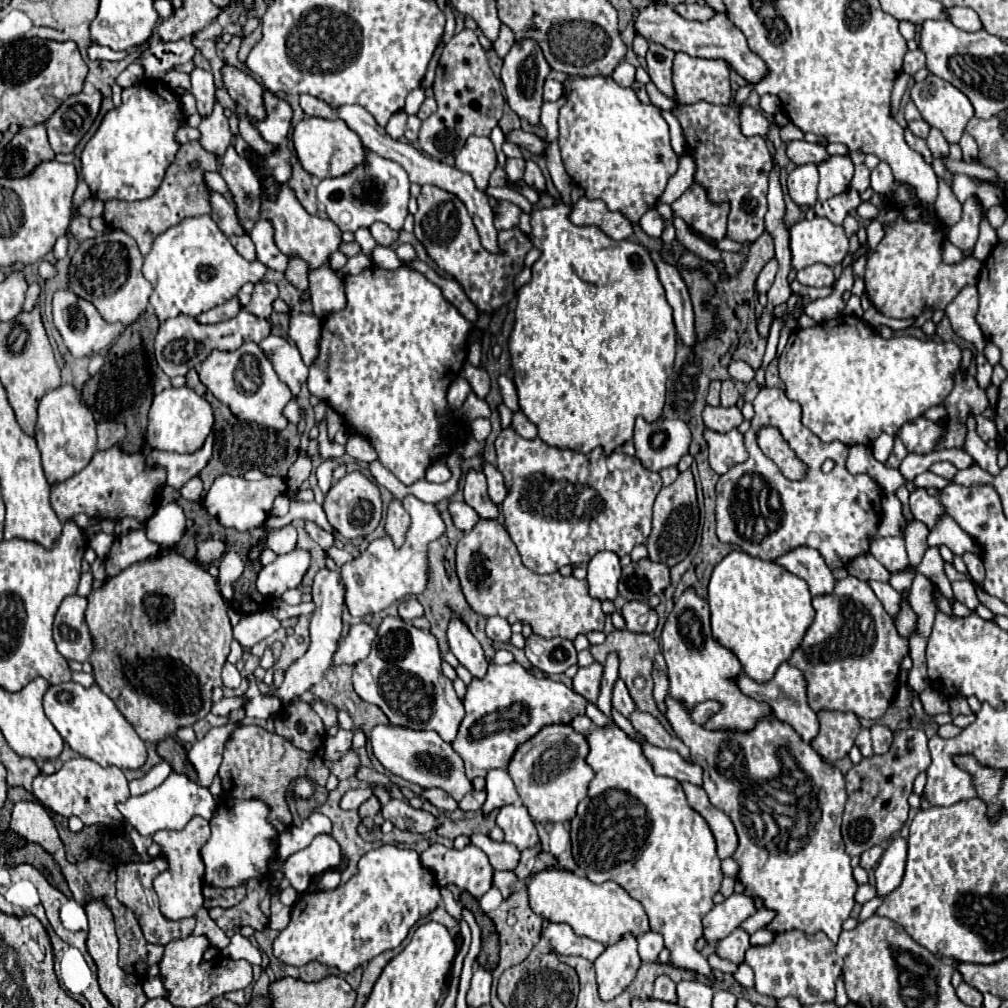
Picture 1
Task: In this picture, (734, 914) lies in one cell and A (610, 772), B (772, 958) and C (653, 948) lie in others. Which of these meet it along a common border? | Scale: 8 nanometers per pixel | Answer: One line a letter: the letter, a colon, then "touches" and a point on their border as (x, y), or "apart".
A: touches (701, 921)
B: apart
C: apart

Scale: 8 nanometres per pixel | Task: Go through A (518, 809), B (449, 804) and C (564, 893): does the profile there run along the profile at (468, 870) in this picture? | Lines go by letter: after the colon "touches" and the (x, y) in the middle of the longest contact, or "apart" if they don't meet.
A: apart
B: apart
C: apart

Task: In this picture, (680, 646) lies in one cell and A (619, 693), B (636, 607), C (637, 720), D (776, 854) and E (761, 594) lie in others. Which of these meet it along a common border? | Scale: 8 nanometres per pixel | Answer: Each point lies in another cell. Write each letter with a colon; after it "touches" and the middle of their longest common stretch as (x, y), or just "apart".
A: apart
B: apart
C: apart
D: touches (716, 714)
E: touches (717, 641)

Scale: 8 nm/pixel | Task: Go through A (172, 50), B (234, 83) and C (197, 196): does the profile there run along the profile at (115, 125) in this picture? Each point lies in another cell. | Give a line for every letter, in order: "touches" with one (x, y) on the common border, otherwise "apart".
A: touches (151, 80)
B: apart
C: touches (142, 198)

